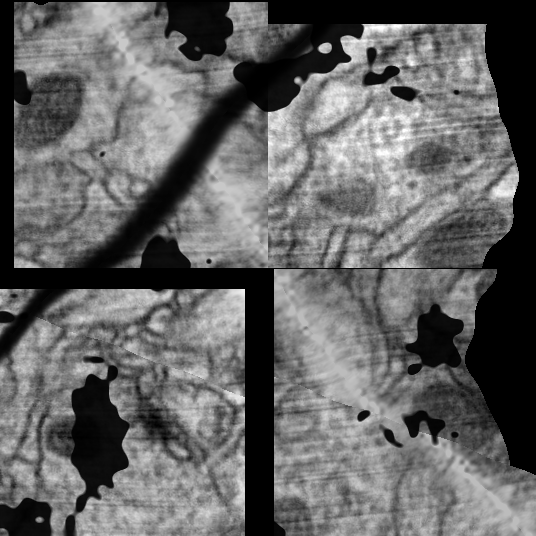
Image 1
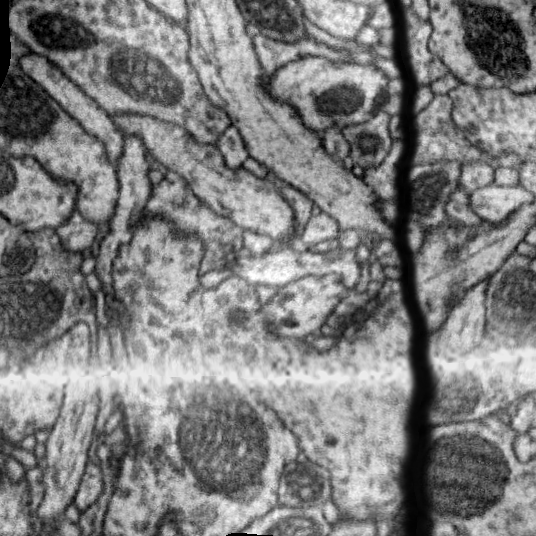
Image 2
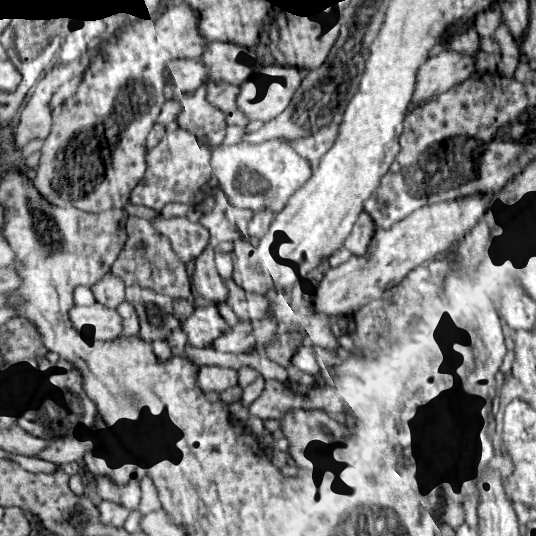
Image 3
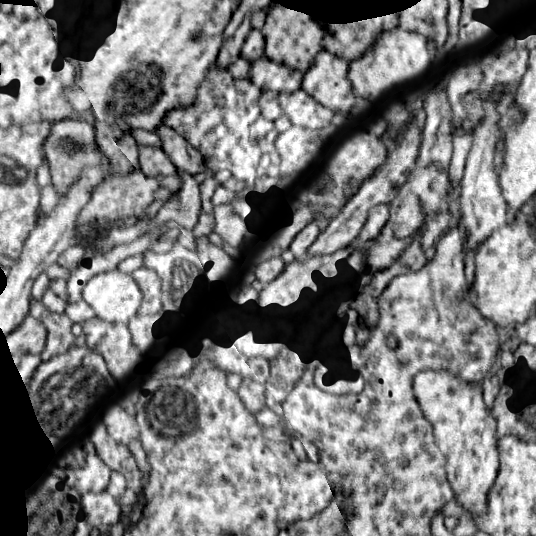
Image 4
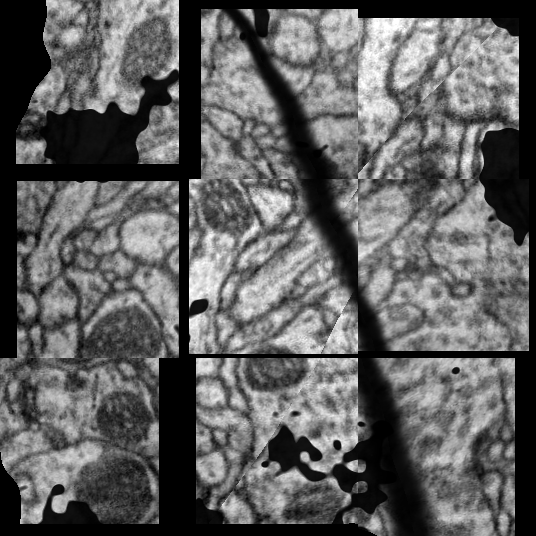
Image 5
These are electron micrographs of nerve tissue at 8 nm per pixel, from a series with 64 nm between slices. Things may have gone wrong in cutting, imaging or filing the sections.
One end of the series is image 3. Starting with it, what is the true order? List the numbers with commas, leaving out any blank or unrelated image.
3, 2, 1, 5, 4

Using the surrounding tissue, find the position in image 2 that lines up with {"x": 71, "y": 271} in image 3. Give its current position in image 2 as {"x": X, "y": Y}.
{"x": 514, "y": 151}

